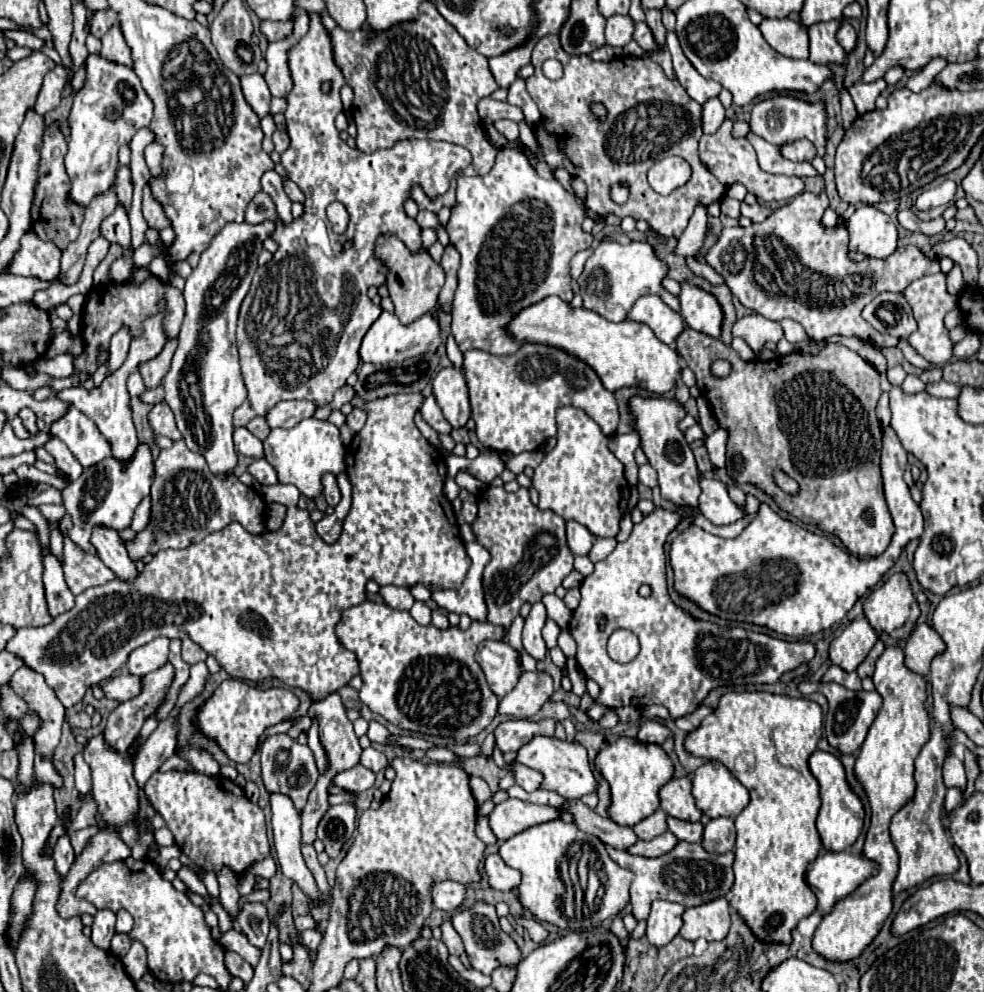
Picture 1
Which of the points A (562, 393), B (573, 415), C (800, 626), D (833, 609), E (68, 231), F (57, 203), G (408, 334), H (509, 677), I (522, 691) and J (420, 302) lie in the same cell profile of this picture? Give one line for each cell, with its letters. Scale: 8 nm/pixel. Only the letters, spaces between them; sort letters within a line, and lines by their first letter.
A
B
C D
E F
G
H
I
J

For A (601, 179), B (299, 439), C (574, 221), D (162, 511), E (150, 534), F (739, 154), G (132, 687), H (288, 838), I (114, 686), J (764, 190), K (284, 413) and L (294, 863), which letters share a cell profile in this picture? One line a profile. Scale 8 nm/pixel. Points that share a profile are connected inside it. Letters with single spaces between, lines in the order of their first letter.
A
B
C
D E
F J
G I
H L
K

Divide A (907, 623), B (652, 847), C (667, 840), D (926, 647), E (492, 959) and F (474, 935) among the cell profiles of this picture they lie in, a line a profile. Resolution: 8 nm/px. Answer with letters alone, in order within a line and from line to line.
A
B C
D
E F

